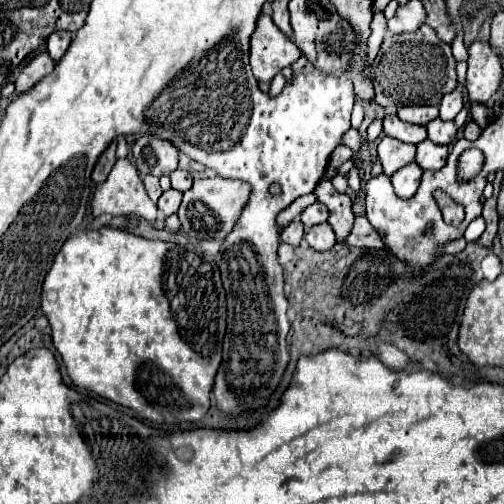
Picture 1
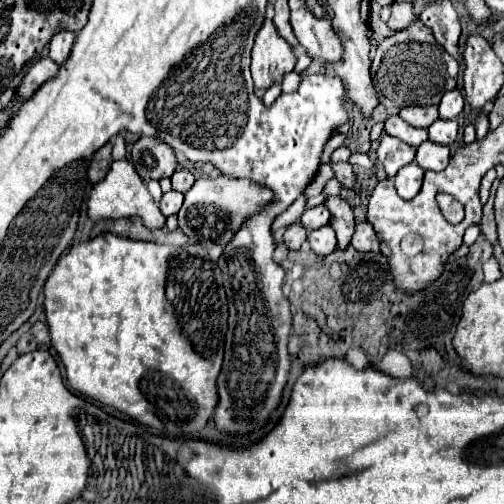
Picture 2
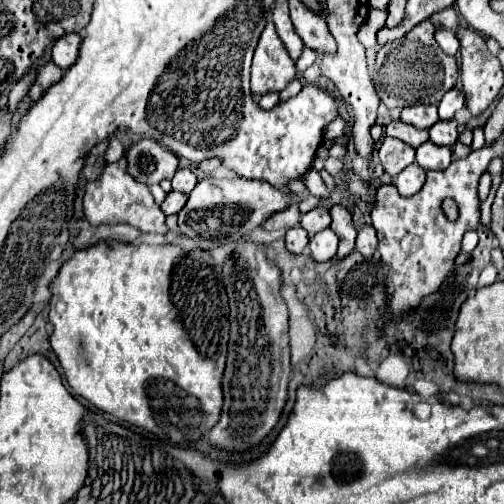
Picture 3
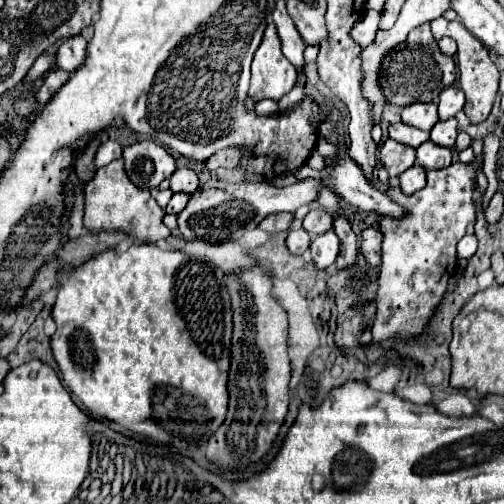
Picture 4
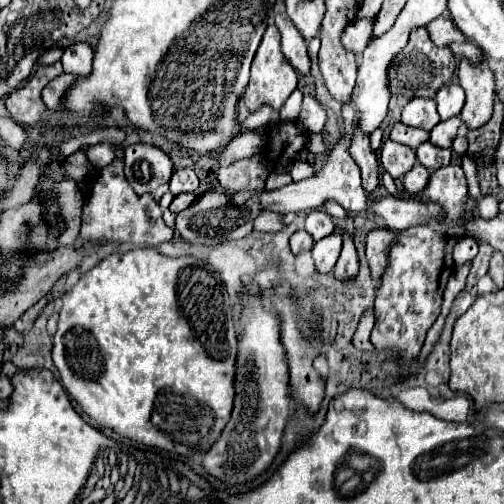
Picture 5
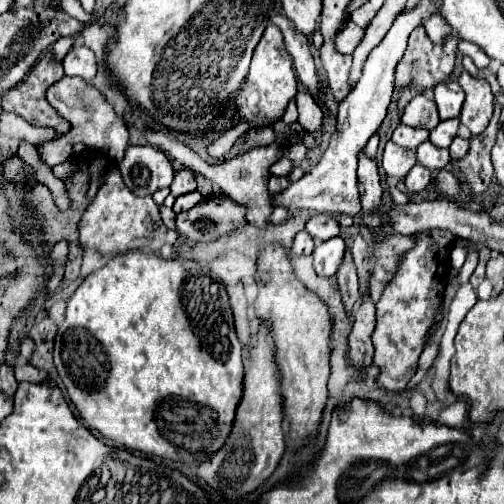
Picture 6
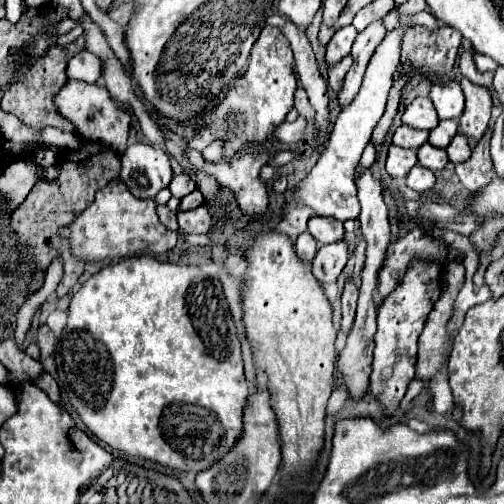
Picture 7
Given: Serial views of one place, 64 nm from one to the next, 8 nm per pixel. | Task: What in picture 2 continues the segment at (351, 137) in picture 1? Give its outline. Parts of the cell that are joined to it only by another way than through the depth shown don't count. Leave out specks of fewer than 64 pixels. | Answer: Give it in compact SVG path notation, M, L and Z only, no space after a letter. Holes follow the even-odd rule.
M336 134L334 135L329 142L326 144L323 154L322 154L322 163L329 163L330 162L330 156L332 154L332 152L344 145L347 141L347 135L346 134Z

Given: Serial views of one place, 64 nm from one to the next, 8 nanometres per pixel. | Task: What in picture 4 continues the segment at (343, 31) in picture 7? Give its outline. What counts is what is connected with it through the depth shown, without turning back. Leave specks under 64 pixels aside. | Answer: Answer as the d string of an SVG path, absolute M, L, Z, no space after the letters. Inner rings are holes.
M366 12L366 16L356 26L352 26L350 30L352 40L358 46L366 48L374 41L378 24L380 24L380 12Z

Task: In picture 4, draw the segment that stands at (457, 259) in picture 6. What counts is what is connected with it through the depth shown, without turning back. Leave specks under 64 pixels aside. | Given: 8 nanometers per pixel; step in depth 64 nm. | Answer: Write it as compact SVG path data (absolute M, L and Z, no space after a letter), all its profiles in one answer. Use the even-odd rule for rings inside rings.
M472 234L472 236L464 236L464 238L458 242L458 248L456 248L458 260L468 260L468 258L472 258L472 256L476 254L476 248L478 248L476 236L474 236L474 234Z

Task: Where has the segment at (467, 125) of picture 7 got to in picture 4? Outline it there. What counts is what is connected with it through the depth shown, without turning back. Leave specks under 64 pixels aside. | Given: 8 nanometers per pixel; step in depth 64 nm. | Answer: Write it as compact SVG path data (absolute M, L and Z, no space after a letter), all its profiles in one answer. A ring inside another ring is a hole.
M444 16L436 18L430 22L430 28L432 28L432 34L434 38L454 38L456 44L458 44L458 72L460 72L460 88L464 90L466 94L466 106L464 106L464 112L466 116L470 118L472 124L480 124L488 118L490 110L492 110L492 104L494 104L494 98L496 98L496 92L498 92L498 80L500 80L500 72L496 68L496 64L492 62L488 50L460 24L460 20L446 20Z

